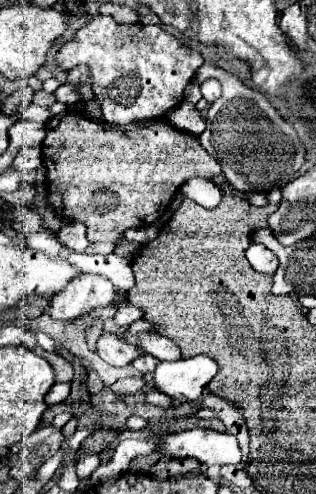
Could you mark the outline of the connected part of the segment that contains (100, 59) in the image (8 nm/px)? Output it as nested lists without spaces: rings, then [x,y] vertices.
[[[94,16],[88,26],[78,30],[74,40],[66,42],[56,62],[62,70],[70,72],[78,64],[88,64],[92,72],[92,86],[96,100],[102,104],[102,120],[108,124],[130,124],[138,120],[154,120],[162,118],[170,108],[182,102],[184,88],[192,82],[196,70],[204,64],[204,58],[200,52],[190,50],[184,46],[174,34],[168,34],[160,26],[144,26],[144,24],[116,24],[112,16]]]

